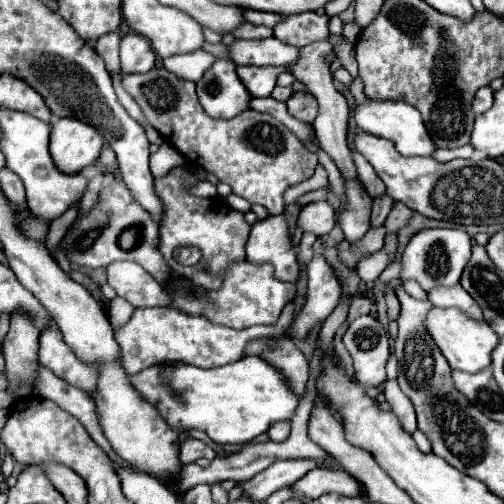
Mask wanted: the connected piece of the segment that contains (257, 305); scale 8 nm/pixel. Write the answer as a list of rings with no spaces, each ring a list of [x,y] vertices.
[[[249,260],[229,264],[219,290],[203,290],[201,286],[195,286],[195,282],[183,278],[175,270],[171,270],[171,278],[165,282],[163,288],[169,294],[171,308],[191,316],[203,316],[213,324],[229,326],[235,330],[243,330],[255,324],[275,324],[279,320],[283,306],[291,302],[297,292],[295,284],[281,282],[273,276],[271,264],[255,264]]]

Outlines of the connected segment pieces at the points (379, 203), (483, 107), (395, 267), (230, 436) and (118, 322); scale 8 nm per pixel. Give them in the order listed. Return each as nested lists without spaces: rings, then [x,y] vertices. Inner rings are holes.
[[[379,196],[379,198],[373,200],[373,212],[371,212],[371,226],[373,228],[383,226],[391,206],[393,206],[393,200],[389,196]]]
[[[483,86],[477,90],[475,100],[473,100],[473,112],[475,114],[483,114],[493,106],[493,88],[491,86]]]
[[[399,261],[390,262],[380,275],[379,277],[380,281],[384,284],[388,284],[392,280],[399,279],[401,268],[402,268],[401,262]]]
[[[247,356],[209,370],[183,362],[173,364],[173,368],[167,364],[167,370],[163,370],[165,364],[155,364],[131,376],[131,382],[153,406],[157,406],[159,414],[175,430],[203,430],[215,444],[251,442],[255,436],[267,432],[271,424],[291,420],[299,406],[299,396],[291,392],[291,386],[283,380],[281,372],[269,368],[259,356]]]
[[[115,298],[115,300],[111,300],[109,320],[111,320],[113,328],[123,326],[123,324],[131,318],[131,312],[133,312],[133,310],[135,310],[135,308],[133,308],[127,300],[123,300],[123,298]]]

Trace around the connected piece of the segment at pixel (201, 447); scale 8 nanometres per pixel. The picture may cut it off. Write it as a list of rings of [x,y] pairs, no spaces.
[[[185,438],[183,444],[181,444],[181,462],[195,462],[199,458],[207,458],[207,460],[213,460],[217,454],[215,450],[205,444],[203,440],[197,440],[197,438]]]

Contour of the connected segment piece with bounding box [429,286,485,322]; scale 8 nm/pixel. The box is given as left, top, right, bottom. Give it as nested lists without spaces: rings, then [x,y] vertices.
[[[453,286],[453,288],[433,288],[429,292],[429,300],[433,302],[433,306],[455,306],[461,312],[465,312],[467,316],[471,316],[473,320],[485,322],[483,320],[483,312],[479,308],[479,304],[475,304],[475,300],[461,288],[461,286]]]

